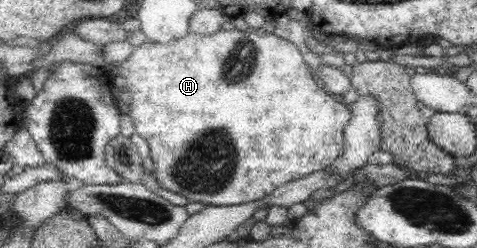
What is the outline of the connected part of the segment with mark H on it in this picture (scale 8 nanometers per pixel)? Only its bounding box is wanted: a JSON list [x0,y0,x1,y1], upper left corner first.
[118,31,351,206]

